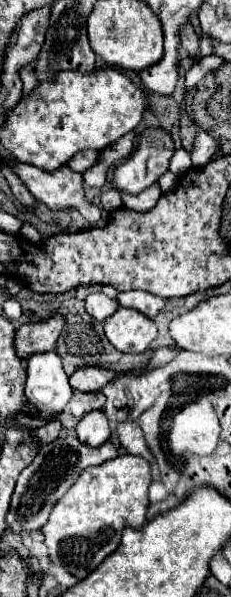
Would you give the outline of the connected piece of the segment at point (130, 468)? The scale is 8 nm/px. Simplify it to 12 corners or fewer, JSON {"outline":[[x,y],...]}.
{"outline":[[149,463],[89,467],[43,525],[55,565],[85,579],[141,529]]}

